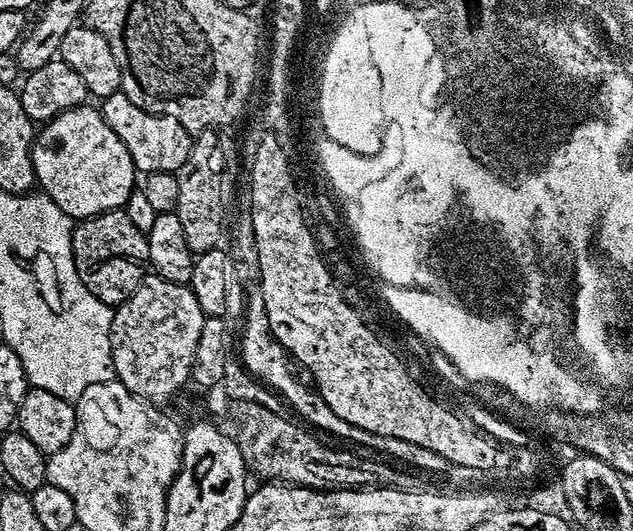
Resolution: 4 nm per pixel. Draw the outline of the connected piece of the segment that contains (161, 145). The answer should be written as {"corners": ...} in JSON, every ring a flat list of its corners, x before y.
{"corners":[[122,91,104,97,99,107,107,126,111,126,111,130,115,130,123,146,127,146,133,159,134,169,138,173,172,172,176,174,181,171,181,167,187,162,190,150,193,149,195,140,175,118,160,116,149,112,146,108,135,106,135,102,131,102,131,98,127,98]]}

